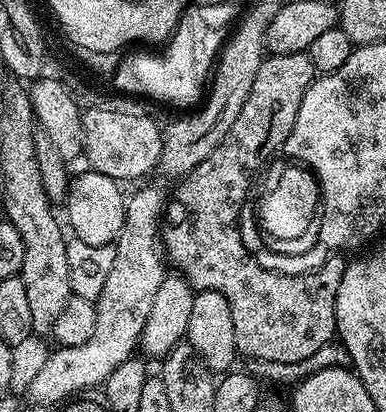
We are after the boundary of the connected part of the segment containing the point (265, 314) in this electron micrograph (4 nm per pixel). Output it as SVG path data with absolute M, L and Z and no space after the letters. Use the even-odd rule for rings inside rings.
M307 53L302 54L271 54L264 57L261 68L257 68L257 76L253 80L253 88L249 92L249 100L245 100L245 105L241 108L241 116L237 116L237 120L233 120L233 128L229 128L229 132L225 136L225 140L221 140L221 144L207 159L201 163L190 174L182 179L183 182L179 186L179 191L175 195L170 195L169 201L166 203L165 209L161 215L161 237L163 239L163 248L165 258L168 263L171 262L176 271L182 274L196 291L212 290L213 292L221 292L221 296L225 296L225 300L229 300L229 308L233 308L233 328L235 329L235 349L240 355L243 354L247 358L256 358L256 363L265 361L299 361L305 360L306 357L320 351L326 345L333 342L336 337L335 333L335 309L337 308L337 288L341 288L341 276L343 275L344 259L339 256L330 256L316 270L310 271L303 275L285 275L276 271L266 270L256 260L255 255L248 250L246 243L242 240L242 232L240 230L239 215L242 212L242 206L248 201L247 193L251 190L251 174L255 174L263 166L263 161L270 156L274 150L278 151L282 147L283 142L289 136L289 132L293 132L293 120L297 120L297 108L301 108L301 100L305 96L305 92L309 89L312 82L315 81L317 72L313 68L313 60Z

